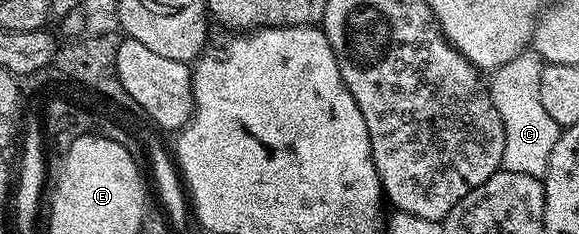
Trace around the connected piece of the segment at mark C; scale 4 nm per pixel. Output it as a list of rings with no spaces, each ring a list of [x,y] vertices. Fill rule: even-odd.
[[[527,49],[519,57],[496,68],[492,72],[493,80],[488,80],[487,83],[487,90],[493,99],[495,109],[499,109],[499,117],[503,117],[505,144],[501,166],[511,173],[544,176],[547,165],[551,161],[551,153],[557,144],[557,138],[563,130],[559,124],[551,121],[539,97],[539,77],[542,66],[543,60],[536,50]]]

